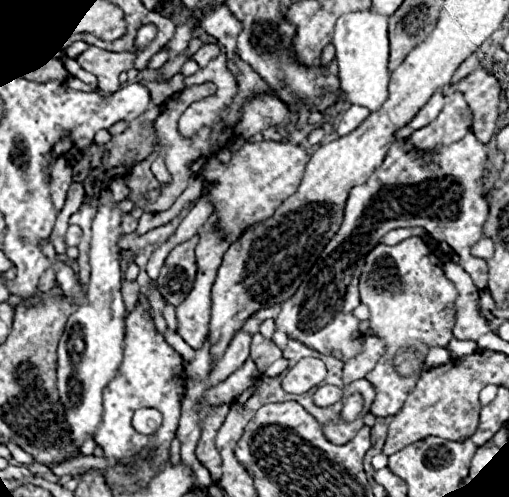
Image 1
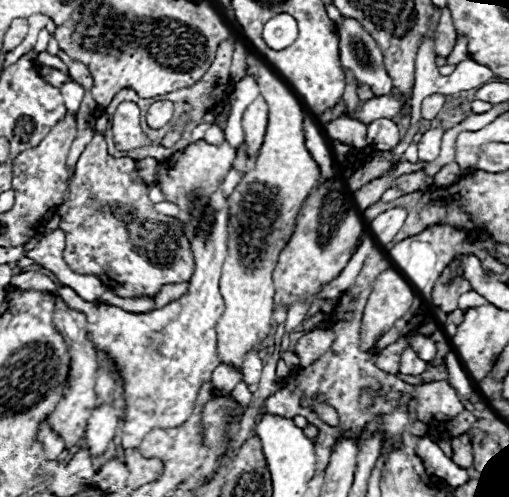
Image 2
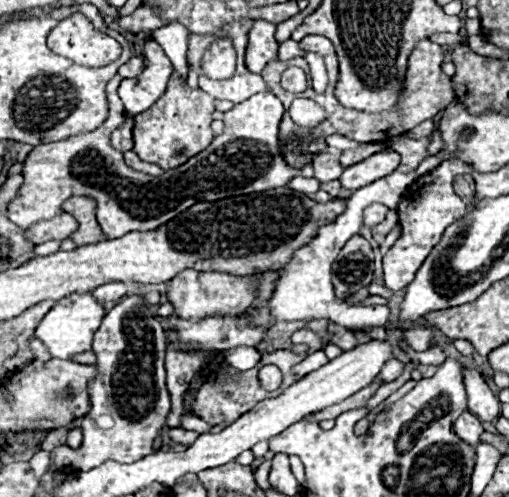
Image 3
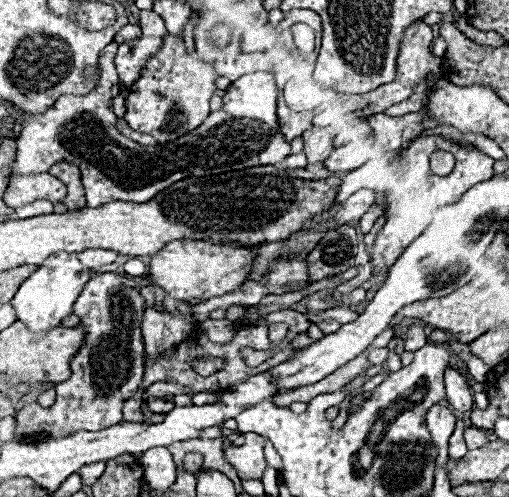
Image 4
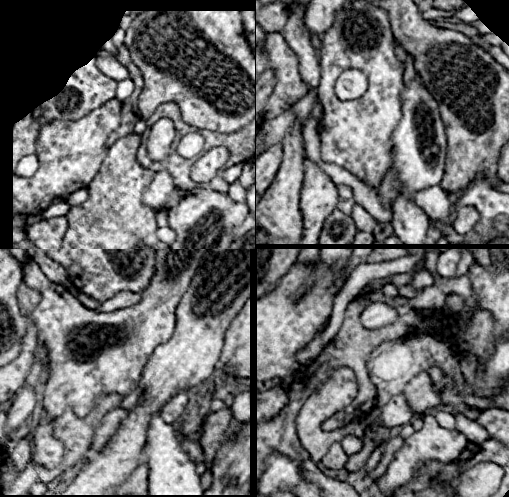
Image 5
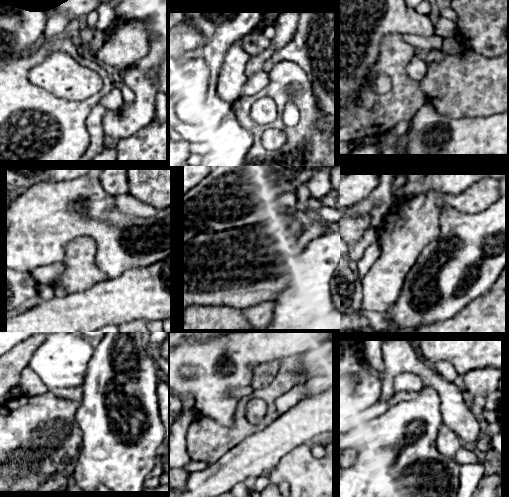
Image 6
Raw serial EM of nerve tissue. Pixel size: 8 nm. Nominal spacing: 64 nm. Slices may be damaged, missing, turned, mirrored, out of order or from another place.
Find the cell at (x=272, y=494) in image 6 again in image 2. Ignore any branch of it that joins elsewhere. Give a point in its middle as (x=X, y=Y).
(x=484, y=335)

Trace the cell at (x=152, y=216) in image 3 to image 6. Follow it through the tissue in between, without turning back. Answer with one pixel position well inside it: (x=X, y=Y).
(x=239, y=193)

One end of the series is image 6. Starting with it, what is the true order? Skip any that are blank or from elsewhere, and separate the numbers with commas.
6, 3, 4, 1, 5, 2

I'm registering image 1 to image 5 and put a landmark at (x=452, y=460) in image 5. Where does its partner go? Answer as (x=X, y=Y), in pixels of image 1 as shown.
(x=90, y=41)

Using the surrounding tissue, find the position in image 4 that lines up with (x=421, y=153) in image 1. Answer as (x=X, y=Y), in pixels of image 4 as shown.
(x=70, y=184)

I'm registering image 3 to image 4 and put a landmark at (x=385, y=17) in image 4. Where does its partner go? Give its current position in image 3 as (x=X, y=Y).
(x=396, y=40)

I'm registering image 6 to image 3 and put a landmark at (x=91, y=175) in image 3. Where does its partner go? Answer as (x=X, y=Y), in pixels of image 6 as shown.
(x=86, y=217)

